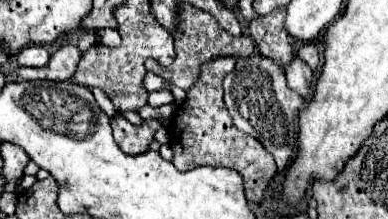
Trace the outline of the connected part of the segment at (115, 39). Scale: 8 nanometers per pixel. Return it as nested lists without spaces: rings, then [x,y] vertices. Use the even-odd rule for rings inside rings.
[[[103,29],[96,32],[101,44],[109,47],[117,47],[121,43],[121,36],[117,29]]]

